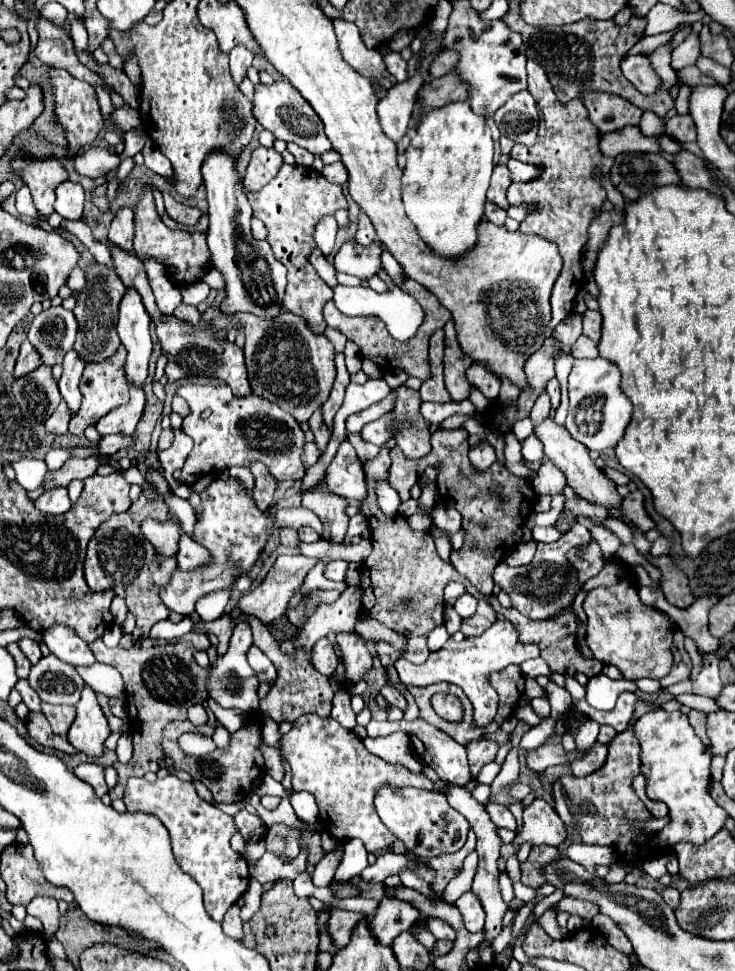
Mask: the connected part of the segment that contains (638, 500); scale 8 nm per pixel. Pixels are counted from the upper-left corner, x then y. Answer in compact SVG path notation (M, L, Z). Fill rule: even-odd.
M633 491L623 499L623 507L617 511L611 511L613 517L623 517L625 521L631 521L633 525L637 525L643 531L655 529L657 523L649 517L649 513L645 511L645 501L643 501L643 493L641 491Z

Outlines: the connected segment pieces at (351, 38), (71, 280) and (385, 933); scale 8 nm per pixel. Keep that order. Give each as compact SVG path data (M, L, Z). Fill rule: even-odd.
M335 19L335 33L339 39L339 49L343 53L343 59L363 77L367 79L387 79L389 73L381 61L381 55L375 49L367 49L361 41L359 29L353 23Z
M76 266L69 275L67 280L67 286L72 291L81 291L87 285L87 279L85 277L85 272L80 267Z
M383 897L375 917L371 917L371 931L383 945L391 945L393 939L399 933L409 931L419 917L421 917L419 909L409 901Z

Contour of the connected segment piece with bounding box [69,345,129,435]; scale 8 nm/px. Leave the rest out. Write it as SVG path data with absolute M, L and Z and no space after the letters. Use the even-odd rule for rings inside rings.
M123 345L117 349L117 353L113 357L109 357L103 363L89 363L83 371L81 377L81 395L83 395L83 403L81 409L75 417L71 417L69 421L69 431L73 435L83 435L87 425L95 425L101 417L105 417L109 411L127 405L129 403L129 389L127 389L127 379L123 377L123 365L127 361L127 351L123 349Z

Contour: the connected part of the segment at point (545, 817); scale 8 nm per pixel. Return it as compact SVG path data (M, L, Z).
M535 799L523 811L523 827L512 841L513 845L561 845L565 841L565 827L557 811L543 799Z

